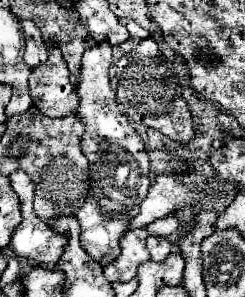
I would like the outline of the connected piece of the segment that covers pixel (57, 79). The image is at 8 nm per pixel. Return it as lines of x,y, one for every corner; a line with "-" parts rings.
54,42
48,46
48,60
30,74
30,96
42,114
58,118
78,112
78,94
68,80
68,68

